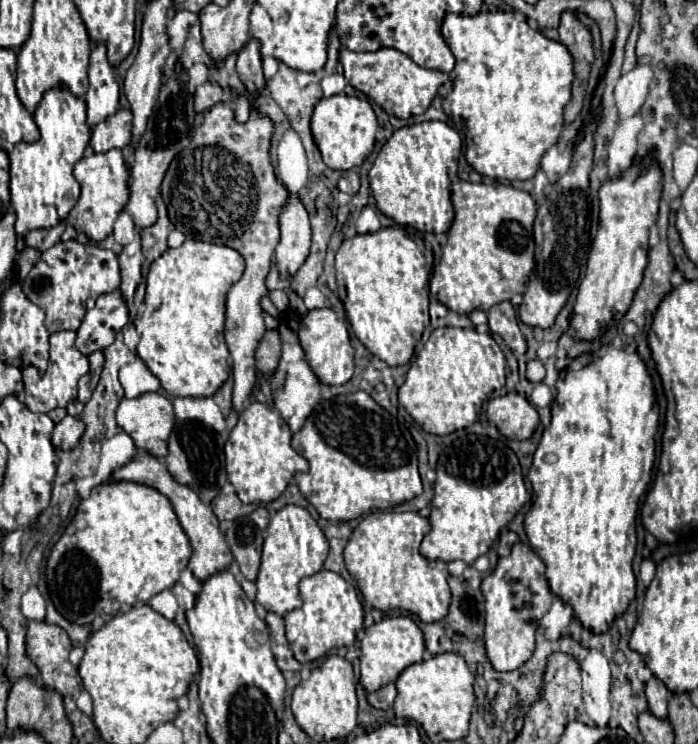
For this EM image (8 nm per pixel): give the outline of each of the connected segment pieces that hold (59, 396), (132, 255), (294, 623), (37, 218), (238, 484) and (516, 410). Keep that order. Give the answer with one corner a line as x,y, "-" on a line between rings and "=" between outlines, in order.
54,332
50,336
50,362
44,376
38,374
36,368
22,370
24,380
24,404
32,412
50,412
54,408
66,408
66,404
78,394
78,380
88,372
88,358
76,350
74,346
76,332
=
136,232
136,238
124,246
122,254
118,256
120,260
120,272
122,272
122,284
120,284
120,292
124,296
124,300
132,300
136,286
142,280
142,250
140,250
140,234
=
320,570
300,582
302,608
296,608
284,616
286,638
294,658
298,662
312,662
326,656
334,648
352,646
356,642
356,632
362,628
362,604
358,600
356,588
346,582
340,574
330,570
=
52,88
42,96
34,112
34,122
40,130
40,140
34,144
20,142
10,156
10,200
16,214
16,236
24,238
34,228
58,226
80,196
72,168
82,158
88,142
90,128
86,124
86,104
64,88
=
250,402
238,418
238,424
230,432
230,440
224,448
226,472
238,498
246,504
260,504
276,500
290,478
296,472
306,472
306,458
292,450
290,446
292,430
280,416
280,412
266,402
=
515,391
489,399
488,420
492,420
496,428
512,440
530,438
540,422
536,408
526,400
524,394

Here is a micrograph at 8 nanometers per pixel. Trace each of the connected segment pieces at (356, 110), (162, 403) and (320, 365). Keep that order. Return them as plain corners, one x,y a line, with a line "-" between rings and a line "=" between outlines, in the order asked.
336,94
330,98
322,98
318,102
310,126
312,126
312,136
322,152
324,164
332,170
350,170
354,166
360,166
366,160
366,156
372,152
378,120
368,100
348,94
=
146,392
136,398
124,398
116,410
116,422
118,426
128,432
138,448
148,450
156,458
164,458
168,454
168,436
174,426
174,410
172,400
166,398
160,392
=
320,308
320,310
310,310
302,320
300,320
300,330
298,330
300,346
304,350
304,358
316,378
322,384
328,386
342,386
348,382
354,374
354,348
350,344
350,334
346,322
338,320
336,312
330,308

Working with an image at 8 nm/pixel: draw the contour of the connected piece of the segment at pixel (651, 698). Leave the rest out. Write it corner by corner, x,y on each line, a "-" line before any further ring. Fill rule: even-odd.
650,678
648,684
646,684
646,698
648,698
648,706
650,706
650,712
656,716
656,718
668,718
666,716
666,708
668,708
668,688
658,680
658,678

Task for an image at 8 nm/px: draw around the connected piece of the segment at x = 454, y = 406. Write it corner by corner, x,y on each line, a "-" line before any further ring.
436,328
422,352
412,362
406,382
398,390
398,400
415,424
424,428
428,434
452,434
460,428
472,426
478,420
484,400
504,386
504,376
504,354
490,334
480,334
474,328

